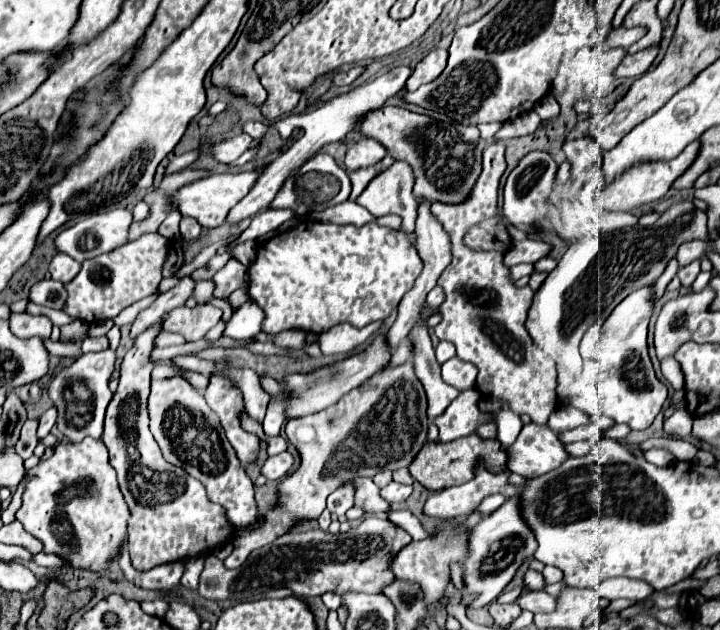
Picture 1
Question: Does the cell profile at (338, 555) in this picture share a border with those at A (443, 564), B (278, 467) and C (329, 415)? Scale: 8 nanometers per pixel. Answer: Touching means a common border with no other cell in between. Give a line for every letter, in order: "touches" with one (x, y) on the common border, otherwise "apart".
A: touches (393, 559)
B: apart
C: touches (254, 550)

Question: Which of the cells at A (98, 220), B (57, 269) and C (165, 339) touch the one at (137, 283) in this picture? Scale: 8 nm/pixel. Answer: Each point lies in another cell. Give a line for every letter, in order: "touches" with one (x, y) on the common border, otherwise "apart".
A: touches (104, 252)
B: touches (75, 275)
C: apart

